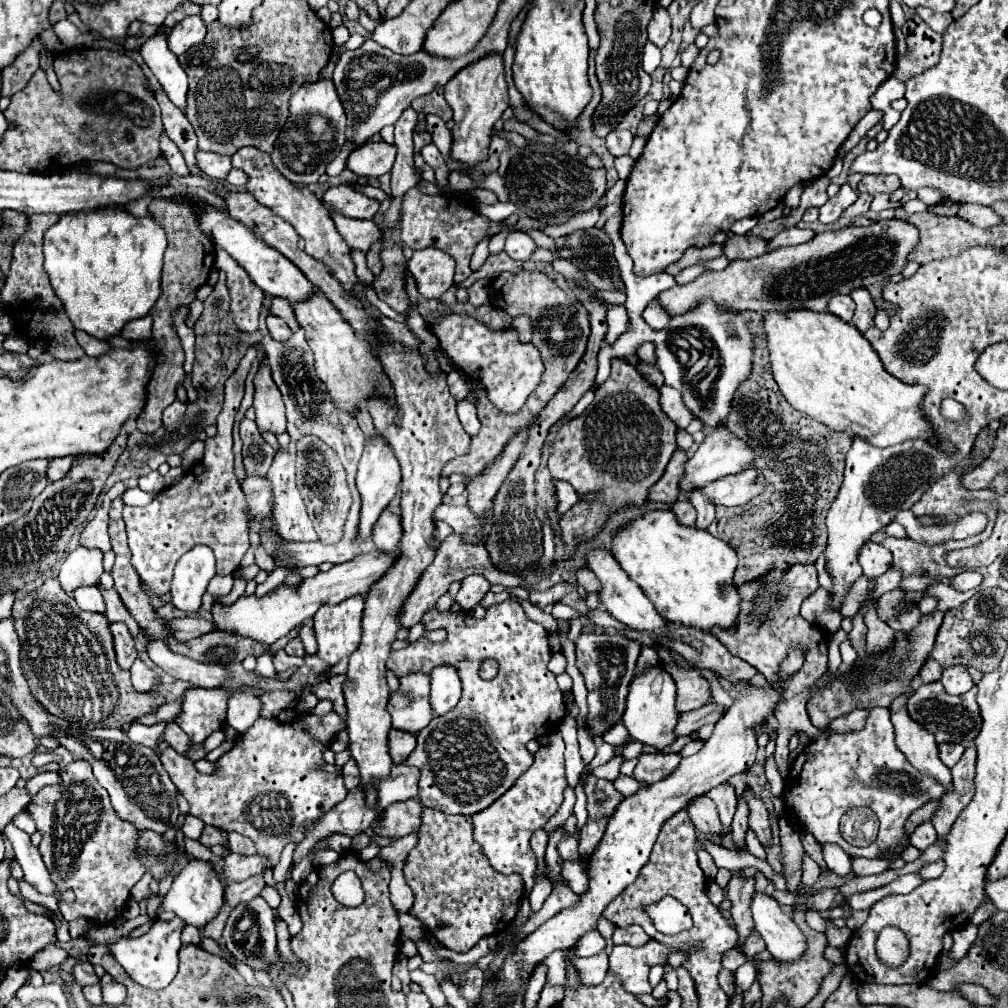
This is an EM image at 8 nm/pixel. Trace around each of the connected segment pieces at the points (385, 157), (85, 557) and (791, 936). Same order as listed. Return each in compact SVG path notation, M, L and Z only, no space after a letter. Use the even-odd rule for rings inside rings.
M366 142L352 150L346 166L358 176L382 176L392 170L396 160L396 144Z
M80 546L62 562L58 580L68 594L74 594L80 586L96 586L102 572L102 552Z
M754 892L750 908L754 916L754 928L760 932L768 952L776 960L796 960L802 956L806 940L800 928L788 914L782 912L780 904L772 896Z

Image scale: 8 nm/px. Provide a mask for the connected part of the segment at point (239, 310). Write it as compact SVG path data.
M216 252L216 268L226 272L226 286L230 292L230 316L234 324L244 334L254 334L258 330L260 306L264 292L248 278L246 270L226 252Z

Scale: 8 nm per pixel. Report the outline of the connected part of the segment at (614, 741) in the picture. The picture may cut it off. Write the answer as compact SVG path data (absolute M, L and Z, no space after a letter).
M619 720L602 736L602 740L613 746L626 746L633 740L629 736L626 727L623 725L622 720Z

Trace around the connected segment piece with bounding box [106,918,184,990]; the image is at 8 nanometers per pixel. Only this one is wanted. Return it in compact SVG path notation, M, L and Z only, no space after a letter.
M180 918L162 922L156 920L154 926L148 930L148 934L140 936L140 938L130 938L130 936L122 936L112 944L106 944L110 954L124 966L124 970L142 986L152 988L152 990L160 990L166 988L172 978L176 976L176 968L178 968L178 950L182 946L180 940L180 932L182 932L184 922Z

